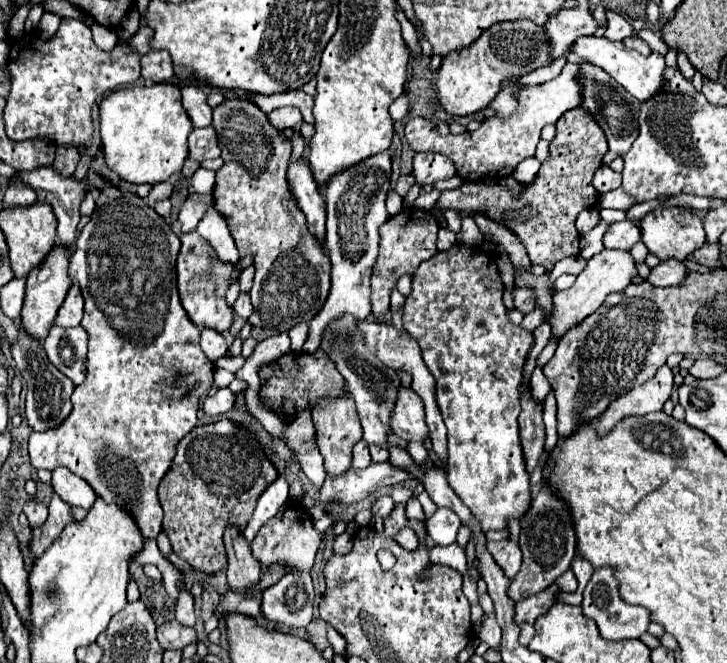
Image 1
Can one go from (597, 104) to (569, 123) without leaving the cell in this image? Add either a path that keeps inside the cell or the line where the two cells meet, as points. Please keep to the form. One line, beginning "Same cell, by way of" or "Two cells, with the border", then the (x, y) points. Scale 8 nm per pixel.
Two cells, with the border (581, 105), (584, 110), (587, 110), (594, 117), (594, 120), (602, 128), (607, 138), (608, 151), (604, 154), (603, 164)

